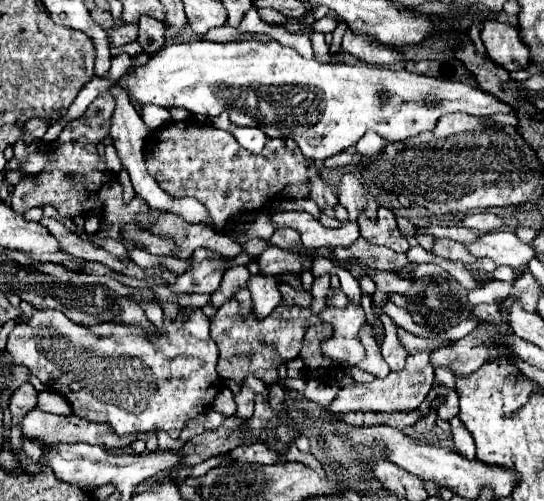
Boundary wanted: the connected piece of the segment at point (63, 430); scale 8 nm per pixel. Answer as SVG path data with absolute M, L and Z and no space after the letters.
M39 408L31 410L23 422L21 422L21 430L23 436L33 436L33 438L43 438L45 444L57 444L57 442L85 442L85 444L97 444L109 452L121 450L131 446L135 440L149 440L157 430L147 432L145 436L113 436L113 432L109 432L109 428L105 428L105 424L89 424L89 420L81 420L79 416L71 414L71 416L59 416L59 414L47 414L41 412Z

